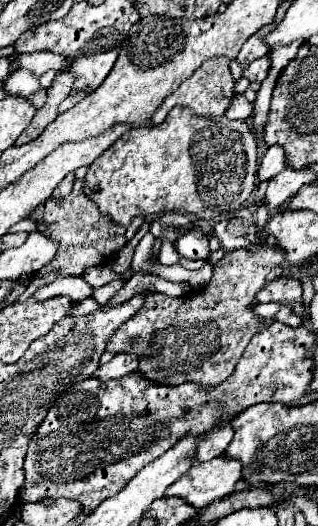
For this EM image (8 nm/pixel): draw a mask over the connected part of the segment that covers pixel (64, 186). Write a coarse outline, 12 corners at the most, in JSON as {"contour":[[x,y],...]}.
{"contour":[[69,174],[53,190],[55,200],[63,198],[71,192],[75,176]]}

